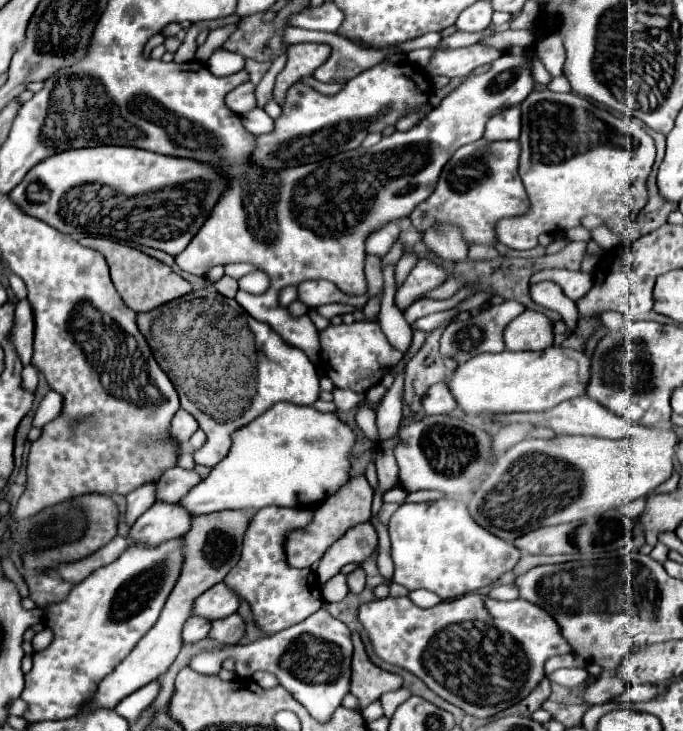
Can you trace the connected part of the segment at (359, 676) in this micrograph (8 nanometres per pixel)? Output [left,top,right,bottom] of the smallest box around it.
[350,632,402,708]

